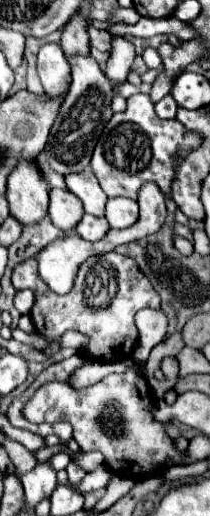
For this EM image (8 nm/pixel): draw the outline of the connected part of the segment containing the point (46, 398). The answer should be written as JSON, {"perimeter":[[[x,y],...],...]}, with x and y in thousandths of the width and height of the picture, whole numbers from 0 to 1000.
{"perimeter":[[[662,719],[510,727],[405,754],[233,738],[119,781],[110,804],[138,820],[329,816],[348,824],[348,851],[376,859],[386,874],[481,874],[500,882],[500,901],[557,921],[595,921],[605,909],[614,924],[681,924],[690,917],[748,913],[786,890],[871,890],[881,878],[824,866],[776,824],[729,812],[729,769],[710,762],[671,766],[671,750],[700,750],[700,738]]]}

